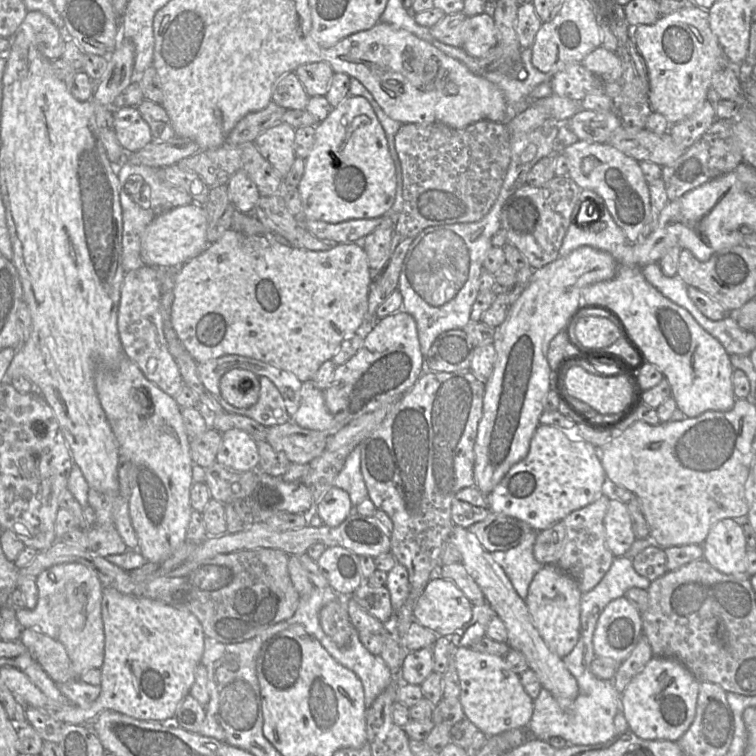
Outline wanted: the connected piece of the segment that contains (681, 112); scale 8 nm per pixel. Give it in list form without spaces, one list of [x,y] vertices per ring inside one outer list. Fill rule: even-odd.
[[[697,6],[663,15],[654,24],[636,26],[634,44],[647,67],[650,107],[652,111],[662,114],[670,124],[688,118],[702,106],[712,89],[713,75],[729,63],[717,37],[711,31],[708,10]]]

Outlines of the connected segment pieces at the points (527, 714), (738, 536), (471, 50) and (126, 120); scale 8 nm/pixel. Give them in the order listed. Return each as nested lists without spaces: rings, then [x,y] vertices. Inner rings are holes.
[[[457,647],[453,658],[460,684],[459,701],[467,718],[480,731],[493,736],[527,727],[533,714],[533,699],[525,692],[520,675],[509,667],[504,657]]]
[[[732,518],[715,523],[704,543],[703,559],[724,574],[745,574],[748,550],[743,527]]]
[[[490,13],[468,16],[462,48],[472,57],[484,57],[498,44],[498,30]]]
[[[137,107],[116,108],[114,127],[117,139],[126,153],[140,151],[153,141],[150,127]]]

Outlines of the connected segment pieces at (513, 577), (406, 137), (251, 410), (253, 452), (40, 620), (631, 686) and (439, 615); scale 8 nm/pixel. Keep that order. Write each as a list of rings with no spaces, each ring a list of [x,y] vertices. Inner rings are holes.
[[[530,534],[514,548],[491,553],[493,560],[503,568],[523,600],[527,597],[532,579],[543,567],[534,557],[535,539],[536,534]]]
[[[480,120],[475,122],[465,128],[451,128],[445,124],[441,123],[402,123],[401,127],[397,131],[394,139],[394,145],[397,152],[397,156],[400,162],[395,161],[396,166],[396,177],[397,177],[397,189],[396,189],[396,199],[392,206],[392,209],[388,213],[395,214],[395,221],[393,226],[393,238],[391,249],[389,253],[388,260],[386,264],[378,271],[373,271],[373,280],[370,284],[369,296],[368,296],[368,311],[367,316],[370,317],[372,323],[376,323],[378,318],[376,316],[376,310],[380,304],[382,304],[387,297],[392,294],[399,284],[399,276],[401,272],[401,267],[407,250],[413,241],[413,239],[425,228],[430,226],[454,224],[454,223],[469,223],[481,220],[492,208],[495,203],[500,189],[502,187],[507,169],[510,163],[510,132],[508,130],[507,124],[494,122],[490,120]]]
[[[259,376],[260,394],[258,401],[247,408],[232,405],[232,413],[247,416],[258,423],[270,427],[281,425],[291,420],[283,396],[266,376]]]
[[[234,428],[222,434],[222,443],[216,463],[235,470],[258,470],[259,452],[257,441],[247,432]]]
[[[80,563],[54,565],[36,578],[37,604],[33,609],[16,609],[23,628],[36,629],[65,647],[77,678],[90,669],[100,669],[104,660],[104,627],[101,601],[104,585],[97,574]]]
[[[653,657],[620,694],[619,711],[639,738],[677,742],[695,718],[699,686],[700,681],[678,660]]]
[[[432,578],[413,608],[413,621],[438,635],[452,635],[471,620],[472,607],[452,581]]]

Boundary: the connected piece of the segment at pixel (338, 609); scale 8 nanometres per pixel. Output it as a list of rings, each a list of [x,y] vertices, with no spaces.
[[[338,596],[338,600],[329,602],[319,612],[323,631],[340,647],[348,646],[352,631],[358,631],[349,618],[347,597],[350,596]]]

